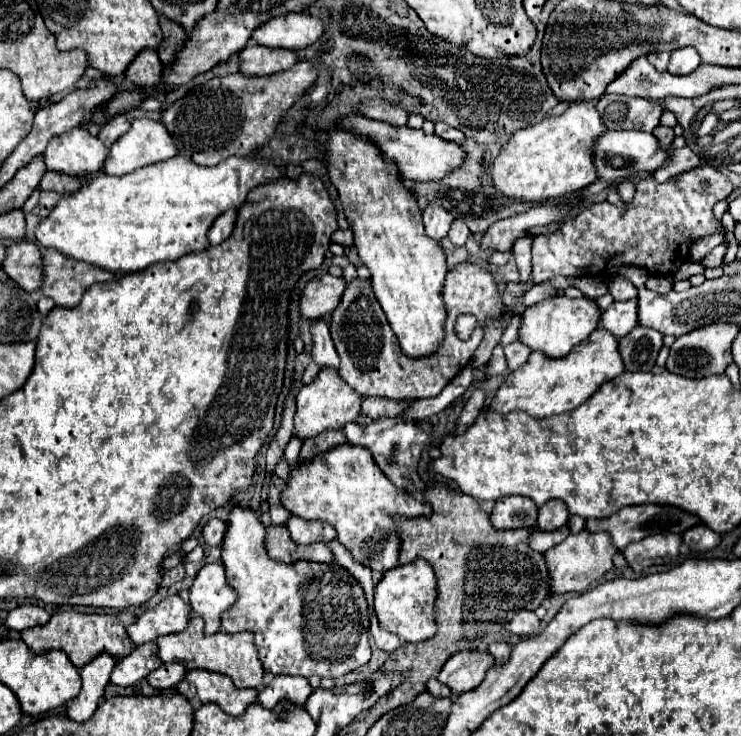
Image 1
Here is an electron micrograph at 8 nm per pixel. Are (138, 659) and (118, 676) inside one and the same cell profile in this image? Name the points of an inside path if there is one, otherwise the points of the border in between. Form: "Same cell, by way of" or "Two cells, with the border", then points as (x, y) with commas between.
Same cell, by way of (128, 664), (123, 678)

